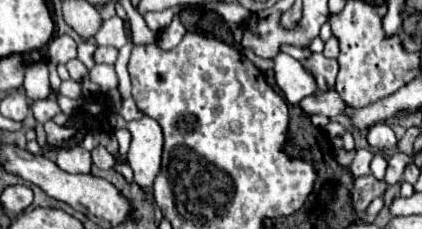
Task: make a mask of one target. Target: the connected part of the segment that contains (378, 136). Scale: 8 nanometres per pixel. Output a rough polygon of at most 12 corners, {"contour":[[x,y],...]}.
{"contour":[[387,123],[367,133],[371,149],[395,151],[397,137]]}

